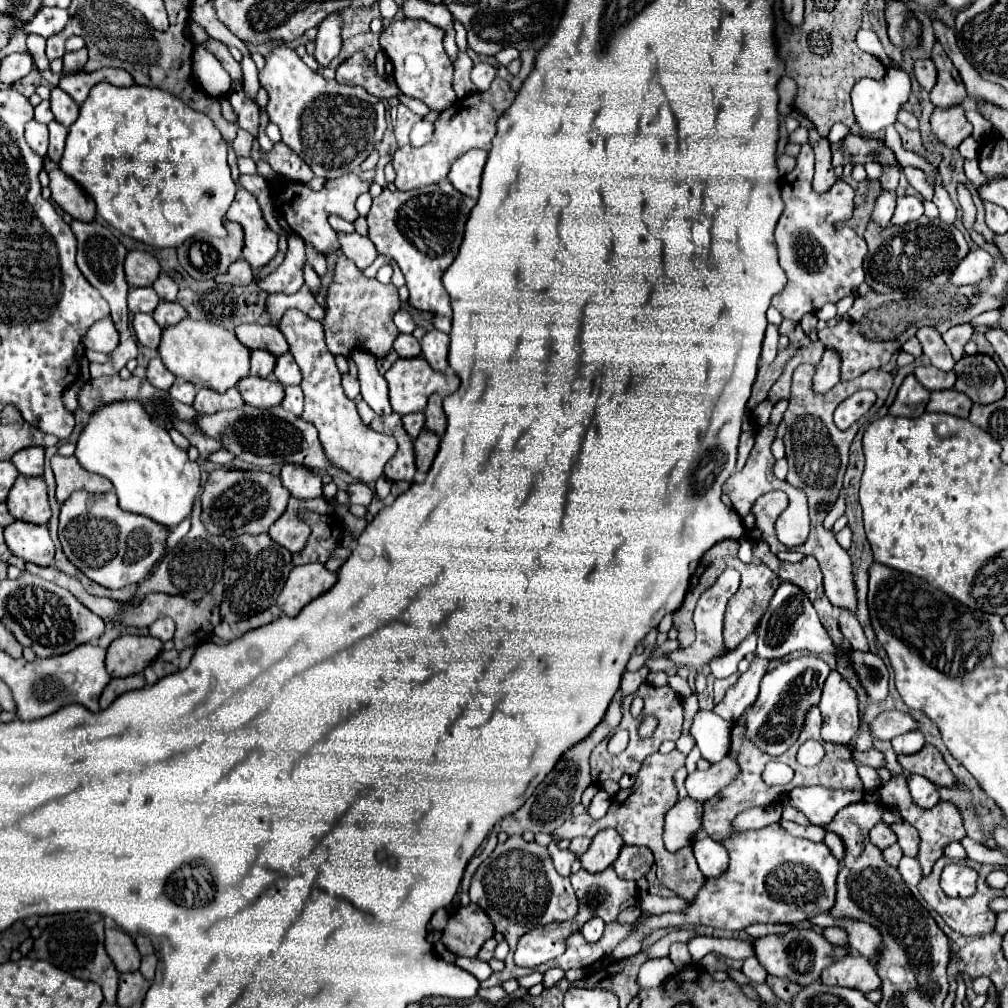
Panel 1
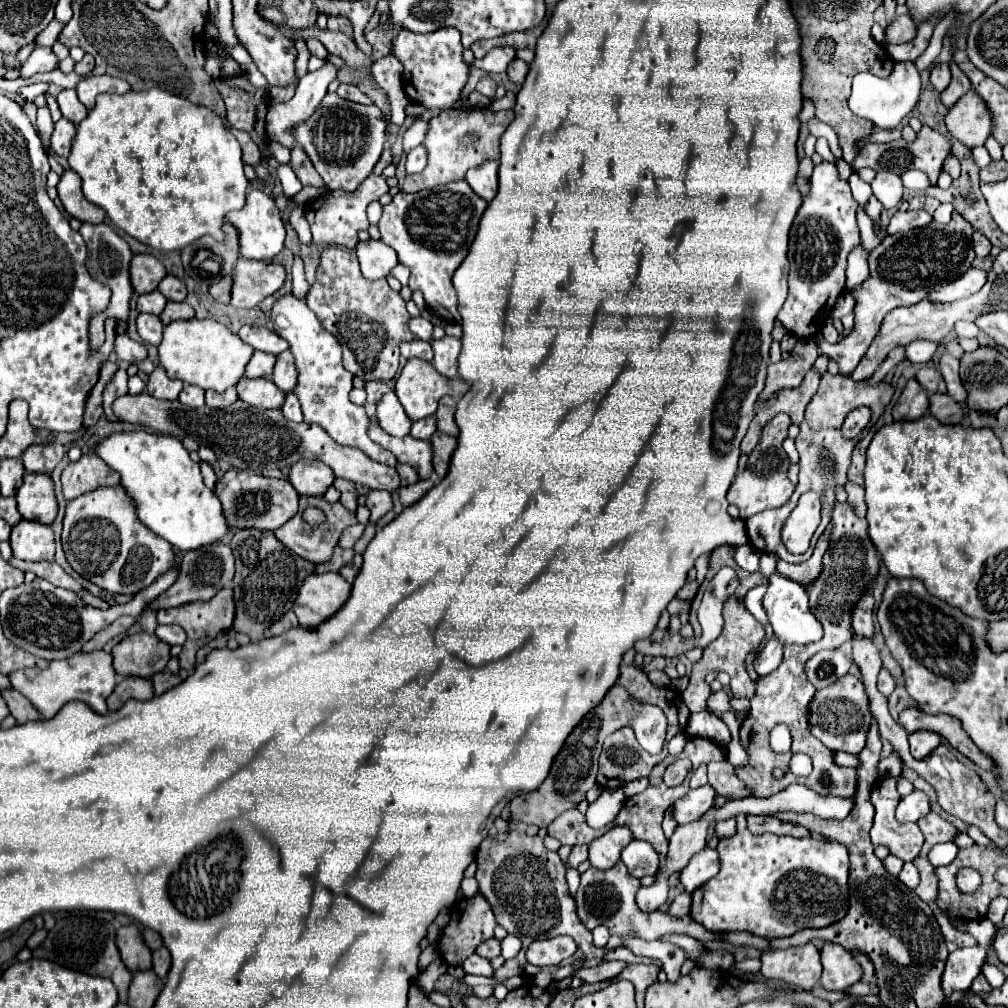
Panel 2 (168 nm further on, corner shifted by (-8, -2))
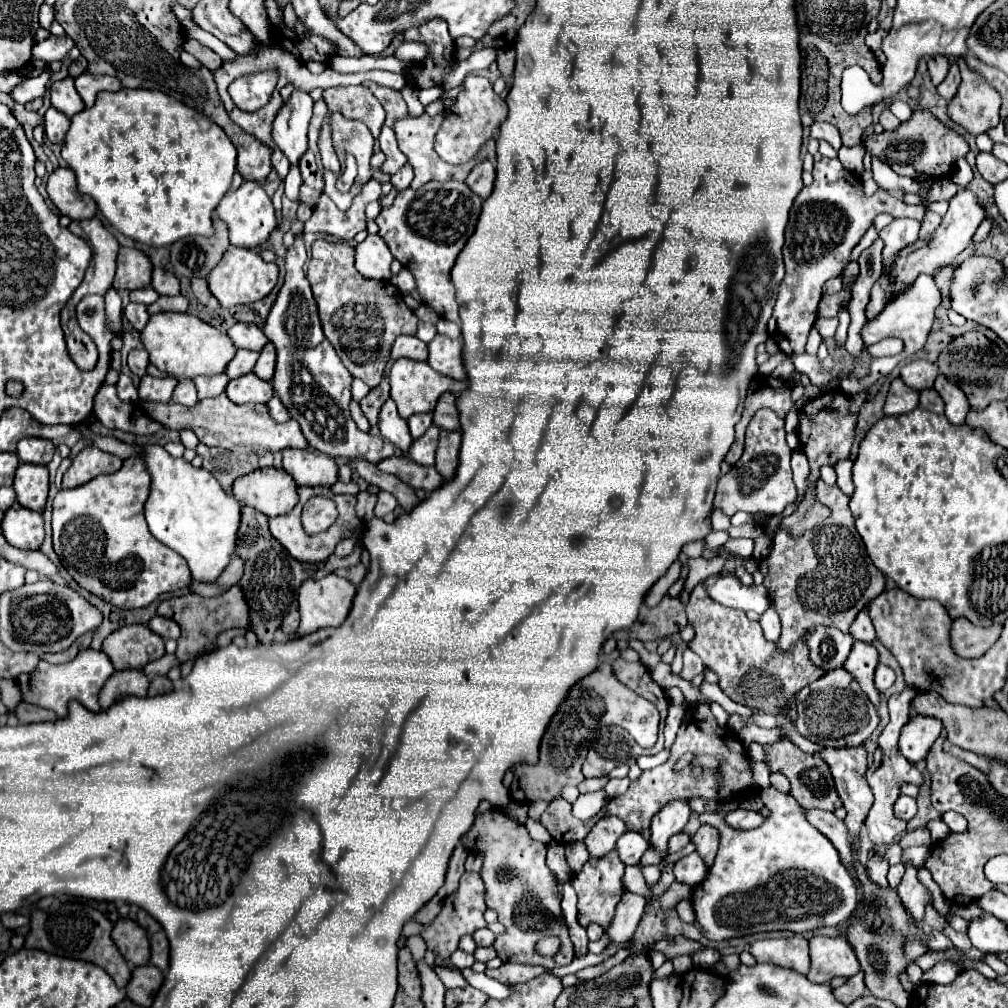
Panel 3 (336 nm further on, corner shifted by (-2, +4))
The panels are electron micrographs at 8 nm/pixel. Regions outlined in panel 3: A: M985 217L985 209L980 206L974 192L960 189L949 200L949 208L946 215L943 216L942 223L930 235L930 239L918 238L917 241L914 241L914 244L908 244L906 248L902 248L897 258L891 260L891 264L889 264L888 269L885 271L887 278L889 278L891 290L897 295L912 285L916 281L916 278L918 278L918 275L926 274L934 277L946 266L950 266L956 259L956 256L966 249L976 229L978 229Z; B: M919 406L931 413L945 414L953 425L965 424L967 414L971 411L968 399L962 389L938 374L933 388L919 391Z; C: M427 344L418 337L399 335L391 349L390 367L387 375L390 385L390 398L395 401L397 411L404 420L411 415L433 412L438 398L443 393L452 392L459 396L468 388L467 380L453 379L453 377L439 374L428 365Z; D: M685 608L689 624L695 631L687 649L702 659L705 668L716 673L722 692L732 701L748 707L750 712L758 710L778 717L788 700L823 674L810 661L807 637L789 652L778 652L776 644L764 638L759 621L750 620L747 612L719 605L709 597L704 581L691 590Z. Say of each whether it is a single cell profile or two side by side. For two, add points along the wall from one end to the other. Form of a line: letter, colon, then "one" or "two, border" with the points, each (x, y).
A: one
B: two, border (933, 387), (943, 401), (945, 413)
C: two, border (392, 361), (405, 356), (426, 362)
D: one

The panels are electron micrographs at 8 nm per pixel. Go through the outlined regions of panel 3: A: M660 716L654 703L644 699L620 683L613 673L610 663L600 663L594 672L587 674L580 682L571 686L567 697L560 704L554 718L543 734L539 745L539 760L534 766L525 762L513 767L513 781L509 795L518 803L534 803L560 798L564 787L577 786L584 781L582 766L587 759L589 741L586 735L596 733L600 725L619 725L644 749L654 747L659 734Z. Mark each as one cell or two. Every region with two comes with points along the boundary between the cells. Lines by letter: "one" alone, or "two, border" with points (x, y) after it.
A: one

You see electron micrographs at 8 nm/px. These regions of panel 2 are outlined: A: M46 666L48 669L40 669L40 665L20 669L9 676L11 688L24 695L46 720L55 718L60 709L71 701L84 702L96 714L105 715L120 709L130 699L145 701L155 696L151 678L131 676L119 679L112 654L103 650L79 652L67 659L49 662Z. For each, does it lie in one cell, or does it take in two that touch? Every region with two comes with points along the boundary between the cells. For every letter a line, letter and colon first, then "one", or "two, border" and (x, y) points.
A: two, border (118, 678), (106, 699), (106, 707), (109, 711)

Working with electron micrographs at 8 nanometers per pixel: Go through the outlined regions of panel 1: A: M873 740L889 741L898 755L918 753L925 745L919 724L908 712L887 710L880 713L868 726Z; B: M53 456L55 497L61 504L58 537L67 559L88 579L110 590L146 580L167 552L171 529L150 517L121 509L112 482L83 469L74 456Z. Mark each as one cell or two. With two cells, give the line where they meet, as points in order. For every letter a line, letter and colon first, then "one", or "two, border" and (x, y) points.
A: two, border (917, 729), (898, 734), (891, 741)
B: two, border (113, 491), (110, 490), (103, 493), (74, 491), (60, 503)

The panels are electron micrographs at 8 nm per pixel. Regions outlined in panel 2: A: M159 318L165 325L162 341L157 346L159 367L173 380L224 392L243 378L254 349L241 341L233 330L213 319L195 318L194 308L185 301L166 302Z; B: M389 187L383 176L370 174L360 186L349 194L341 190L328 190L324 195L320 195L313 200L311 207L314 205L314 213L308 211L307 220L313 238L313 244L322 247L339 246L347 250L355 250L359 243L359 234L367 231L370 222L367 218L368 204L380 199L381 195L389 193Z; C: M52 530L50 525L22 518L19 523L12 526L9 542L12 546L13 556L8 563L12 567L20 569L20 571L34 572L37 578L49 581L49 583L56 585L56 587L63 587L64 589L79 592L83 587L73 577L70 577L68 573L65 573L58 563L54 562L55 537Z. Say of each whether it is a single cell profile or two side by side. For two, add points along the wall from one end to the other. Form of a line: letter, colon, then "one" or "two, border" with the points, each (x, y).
A: two, border (194, 318), (176, 319), (165, 325)
B: one
C: two, border (13, 556), (23, 560), (53, 560)

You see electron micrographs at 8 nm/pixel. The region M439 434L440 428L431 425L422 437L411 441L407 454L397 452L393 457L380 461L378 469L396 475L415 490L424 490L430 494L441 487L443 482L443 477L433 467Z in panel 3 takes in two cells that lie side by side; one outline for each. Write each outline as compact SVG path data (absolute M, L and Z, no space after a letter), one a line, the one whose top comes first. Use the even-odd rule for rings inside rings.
M435 424L431 425L422 437L411 441L411 445L407 451L407 457L410 457L412 461L420 465L433 466L439 434L440 428Z
M397 452L393 457L380 461L377 466L384 473L396 475L400 481L415 490L424 490L427 494L442 486L443 477L439 476L435 467L420 465L407 457L407 454Z

